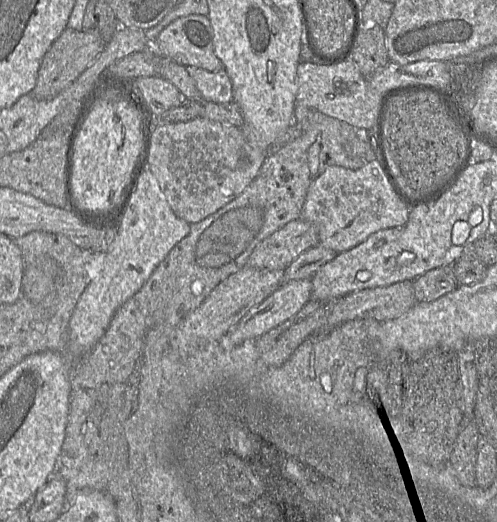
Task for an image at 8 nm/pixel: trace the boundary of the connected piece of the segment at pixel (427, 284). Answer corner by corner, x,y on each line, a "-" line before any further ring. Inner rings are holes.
451,266
433,268
412,281
416,300
421,302
435,300
458,286

